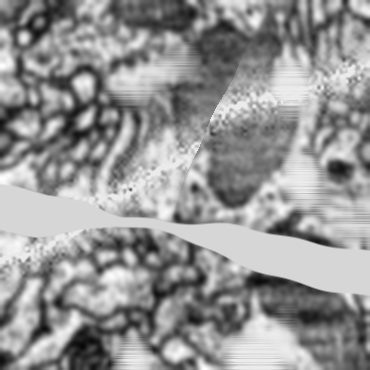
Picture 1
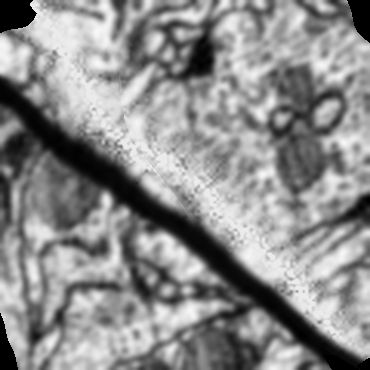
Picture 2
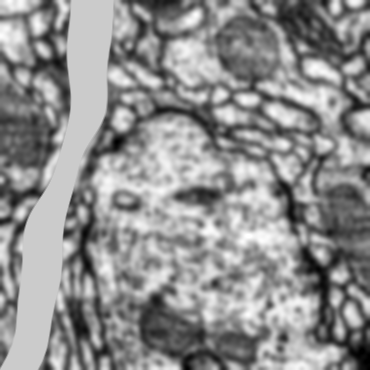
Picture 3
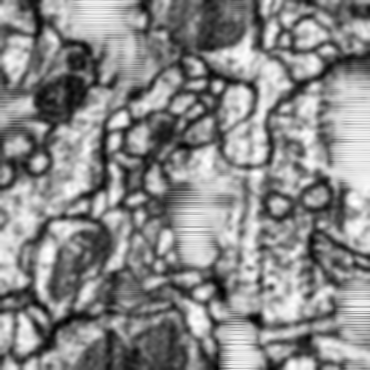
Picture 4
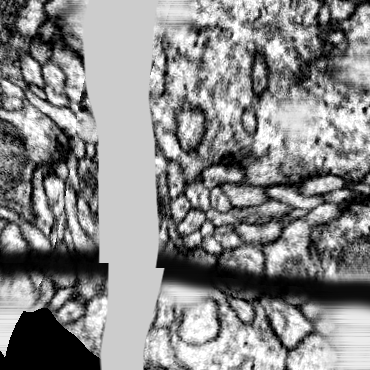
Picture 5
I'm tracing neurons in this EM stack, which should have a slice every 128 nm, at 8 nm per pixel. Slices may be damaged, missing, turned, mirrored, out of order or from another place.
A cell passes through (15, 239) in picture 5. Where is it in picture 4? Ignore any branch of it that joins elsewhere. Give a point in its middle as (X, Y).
(60, 7)

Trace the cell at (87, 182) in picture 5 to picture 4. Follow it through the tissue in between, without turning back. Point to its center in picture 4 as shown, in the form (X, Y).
(147, 133)

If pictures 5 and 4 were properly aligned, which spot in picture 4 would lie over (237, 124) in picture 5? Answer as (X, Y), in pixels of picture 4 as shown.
(264, 188)

